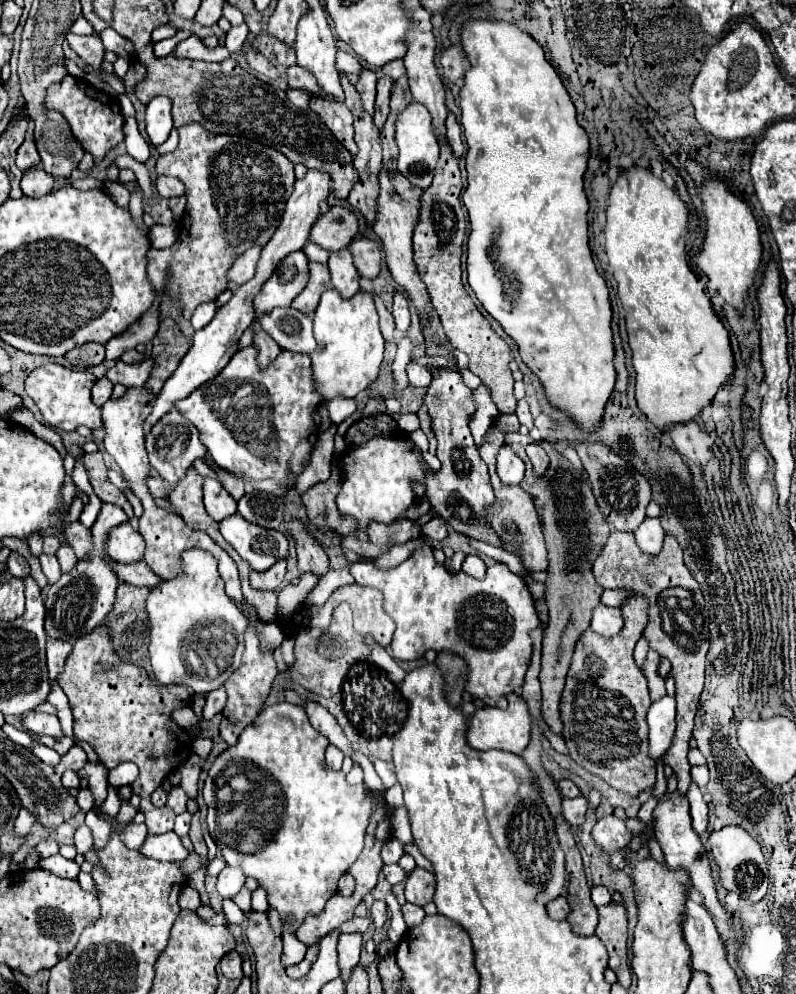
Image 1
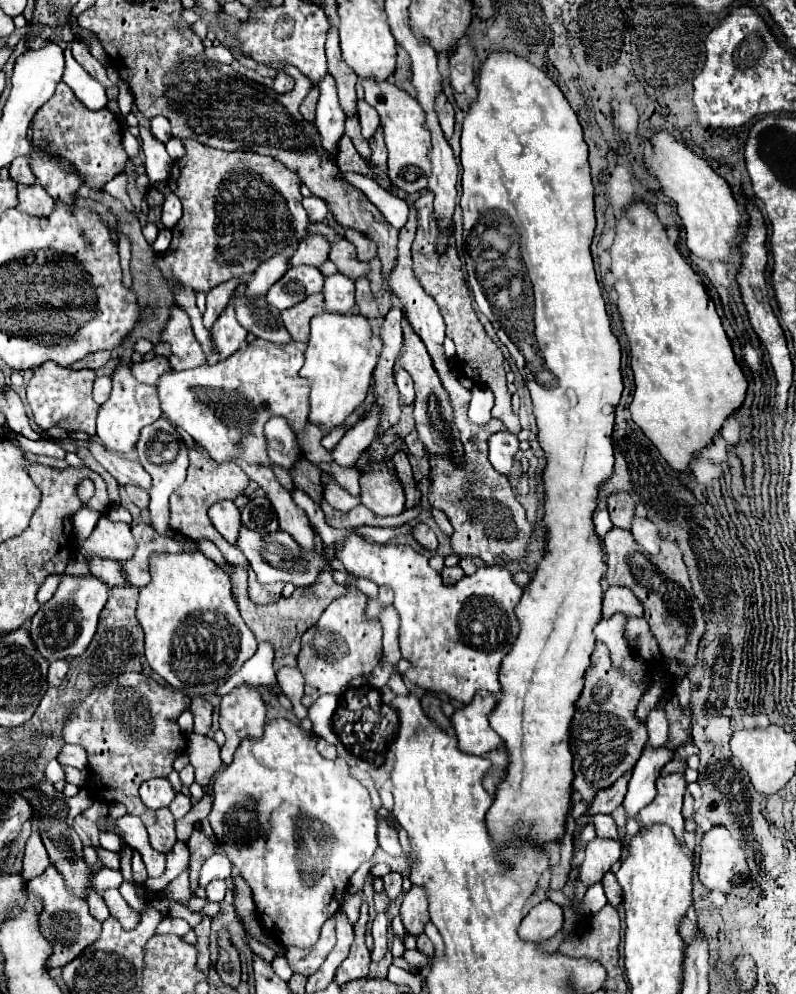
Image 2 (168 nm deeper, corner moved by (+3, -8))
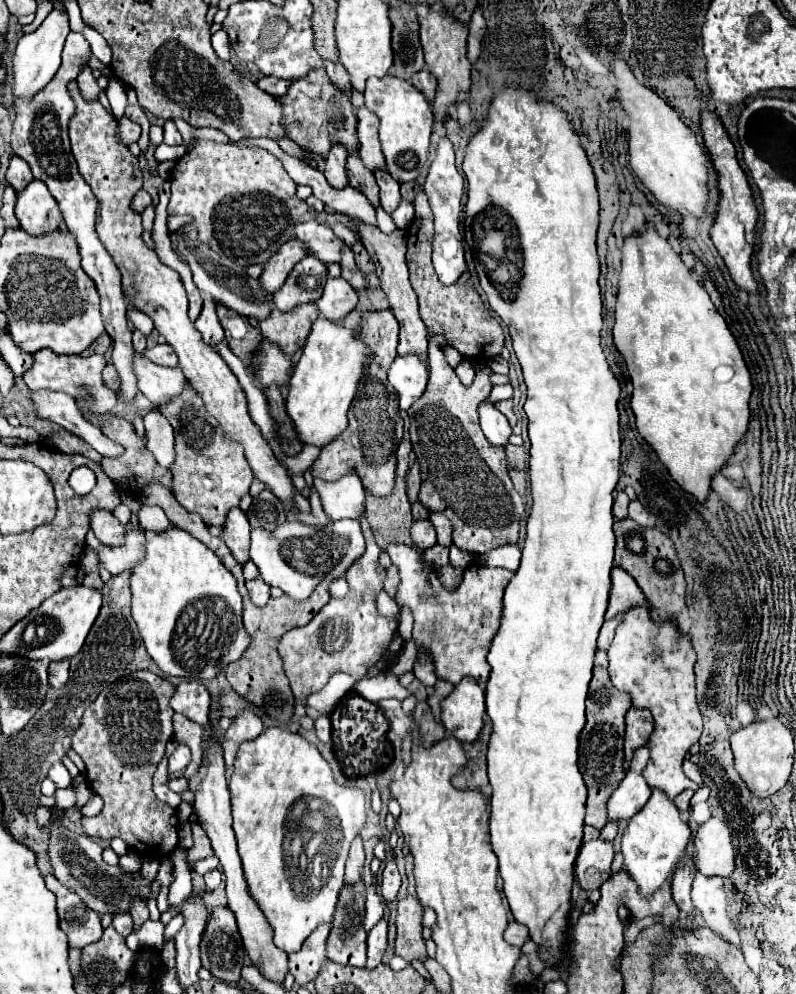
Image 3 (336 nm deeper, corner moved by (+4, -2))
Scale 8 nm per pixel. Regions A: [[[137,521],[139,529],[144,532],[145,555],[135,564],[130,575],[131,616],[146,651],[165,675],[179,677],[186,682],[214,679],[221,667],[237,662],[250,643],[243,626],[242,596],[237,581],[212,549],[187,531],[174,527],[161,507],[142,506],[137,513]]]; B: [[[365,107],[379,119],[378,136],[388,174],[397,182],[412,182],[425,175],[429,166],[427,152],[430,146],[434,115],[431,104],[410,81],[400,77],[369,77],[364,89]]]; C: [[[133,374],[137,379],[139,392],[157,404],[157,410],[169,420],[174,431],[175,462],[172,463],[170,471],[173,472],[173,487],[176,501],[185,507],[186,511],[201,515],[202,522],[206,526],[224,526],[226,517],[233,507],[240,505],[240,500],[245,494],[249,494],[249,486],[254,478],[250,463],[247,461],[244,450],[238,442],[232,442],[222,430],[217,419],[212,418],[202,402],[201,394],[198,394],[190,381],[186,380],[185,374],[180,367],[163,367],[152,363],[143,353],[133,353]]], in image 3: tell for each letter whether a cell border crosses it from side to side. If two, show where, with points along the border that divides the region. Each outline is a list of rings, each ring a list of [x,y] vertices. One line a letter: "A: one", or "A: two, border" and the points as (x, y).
A: two, border (174, 527), (161, 531), (147, 529), (143, 531)
B: one
C: two, border (186, 380), (179, 394), (158, 406)

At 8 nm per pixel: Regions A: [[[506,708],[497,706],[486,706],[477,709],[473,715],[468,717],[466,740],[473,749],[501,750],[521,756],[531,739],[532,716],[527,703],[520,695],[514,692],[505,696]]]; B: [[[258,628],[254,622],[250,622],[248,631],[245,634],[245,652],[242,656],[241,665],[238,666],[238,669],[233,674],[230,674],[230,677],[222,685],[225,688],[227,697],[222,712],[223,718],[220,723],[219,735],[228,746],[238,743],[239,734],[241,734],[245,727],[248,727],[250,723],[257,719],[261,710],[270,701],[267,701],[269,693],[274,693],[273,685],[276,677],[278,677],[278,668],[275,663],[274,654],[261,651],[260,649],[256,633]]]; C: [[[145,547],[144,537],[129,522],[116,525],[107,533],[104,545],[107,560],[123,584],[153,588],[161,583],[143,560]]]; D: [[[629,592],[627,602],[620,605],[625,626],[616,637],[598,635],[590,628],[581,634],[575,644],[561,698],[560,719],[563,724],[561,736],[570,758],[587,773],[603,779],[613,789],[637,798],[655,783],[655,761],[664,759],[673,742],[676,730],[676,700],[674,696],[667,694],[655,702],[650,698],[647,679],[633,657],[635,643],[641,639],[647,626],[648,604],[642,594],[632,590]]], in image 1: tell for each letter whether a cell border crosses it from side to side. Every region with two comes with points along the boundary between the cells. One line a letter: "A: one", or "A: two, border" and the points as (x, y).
A: one
B: one
C: two, border (107, 556), (109, 555), (114, 560), (122, 563), (132, 562), (137, 559), (142, 560)
D: two, border (652, 702), (646, 712), (645, 720), (648, 729), (647, 753), (654, 762)

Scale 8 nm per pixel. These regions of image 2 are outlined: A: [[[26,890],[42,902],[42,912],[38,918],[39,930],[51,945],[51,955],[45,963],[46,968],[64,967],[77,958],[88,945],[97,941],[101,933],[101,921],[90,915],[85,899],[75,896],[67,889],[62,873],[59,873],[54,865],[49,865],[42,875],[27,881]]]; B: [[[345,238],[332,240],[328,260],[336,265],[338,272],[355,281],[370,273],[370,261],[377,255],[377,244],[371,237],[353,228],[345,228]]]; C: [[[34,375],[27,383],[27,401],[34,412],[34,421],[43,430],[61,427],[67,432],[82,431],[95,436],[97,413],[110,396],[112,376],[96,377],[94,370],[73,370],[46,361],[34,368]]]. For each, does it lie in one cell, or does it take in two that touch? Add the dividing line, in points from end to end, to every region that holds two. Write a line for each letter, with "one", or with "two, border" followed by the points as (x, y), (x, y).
A: one
B: two, border (345, 238), (353, 245), (357, 257), (360, 260), (369, 262)
C: two, border (96, 377), (92, 384), (92, 398), (100, 406)

